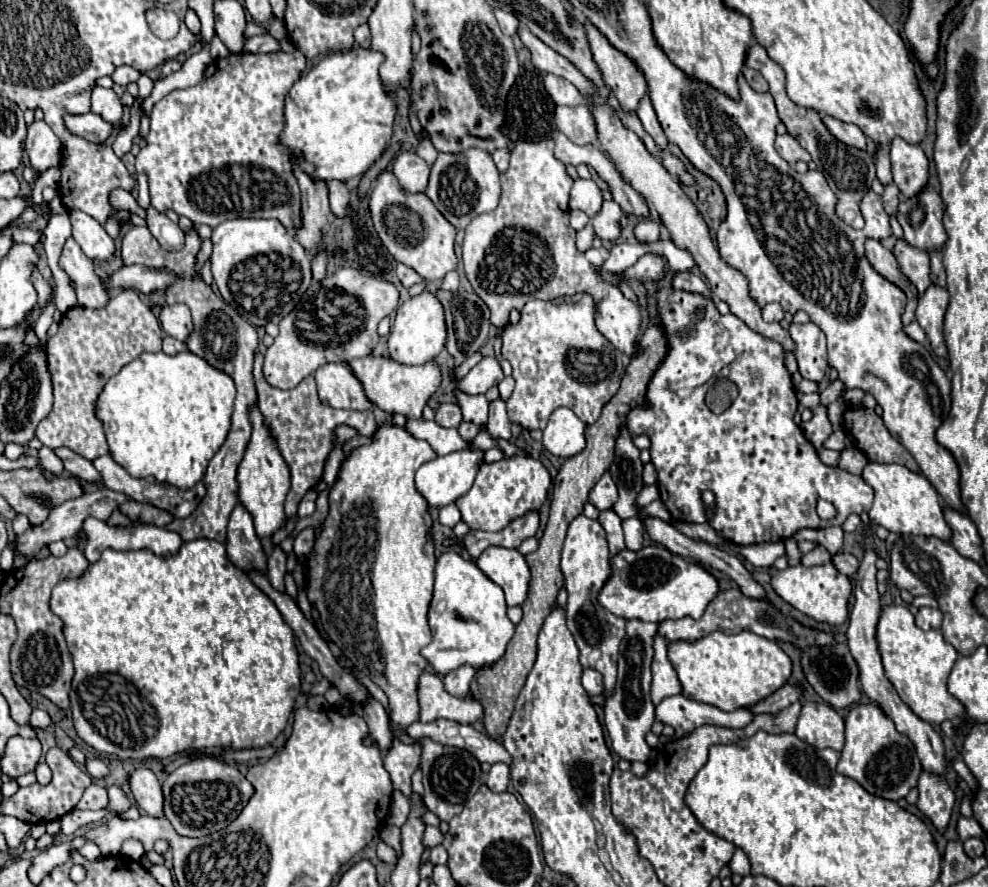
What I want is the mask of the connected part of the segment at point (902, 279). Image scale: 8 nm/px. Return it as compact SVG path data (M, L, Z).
M868 239L866 241L866 259L870 261L870 265L882 275L886 277L888 281L892 281L894 285L898 285L906 295L908 295L908 305L906 305L906 311L902 315L902 321L904 323L910 323L914 319L914 309L916 309L916 287L910 283L910 279L900 271L898 267L898 261L894 257L892 251L888 251L886 247L882 247L880 241L874 241L874 239Z

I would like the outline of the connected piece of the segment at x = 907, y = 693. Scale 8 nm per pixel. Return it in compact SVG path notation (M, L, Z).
M886 605L876 625L876 641L888 681L898 691L900 699L924 721L942 723L962 717L962 705L946 689L948 675L958 659L956 649L944 641L940 631L922 631L914 623L914 615L902 605Z

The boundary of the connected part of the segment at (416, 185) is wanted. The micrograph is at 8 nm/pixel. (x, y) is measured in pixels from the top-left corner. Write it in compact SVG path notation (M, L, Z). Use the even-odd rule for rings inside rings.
M400 153L394 161L392 171L406 191L410 191L410 193L426 191L430 165L424 159L420 159L416 153Z

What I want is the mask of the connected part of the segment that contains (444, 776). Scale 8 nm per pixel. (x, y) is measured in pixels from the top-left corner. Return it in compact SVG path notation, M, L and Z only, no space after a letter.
M422 741L420 765L424 773L424 805L442 821L450 821L454 815L458 815L464 803L480 787L480 763L476 757L470 757L470 753L466 753L464 749L444 747L434 741Z

